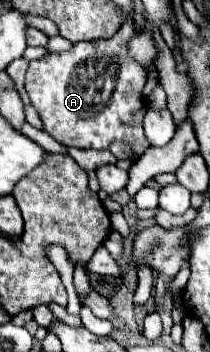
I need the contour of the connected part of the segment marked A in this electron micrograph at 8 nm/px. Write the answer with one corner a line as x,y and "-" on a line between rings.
123,24
123,28
119,28
107,40
83,40
65,52
49,52
47,56
29,64
25,90
43,120
43,130
59,144
109,150
117,160
137,160
151,146
143,132
143,116
147,110
143,100
143,86
147,82
147,72
141,64
135,64
135,60
127,56
127,44
131,42
131,36
135,36
135,26

